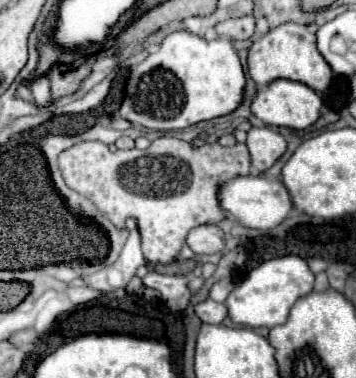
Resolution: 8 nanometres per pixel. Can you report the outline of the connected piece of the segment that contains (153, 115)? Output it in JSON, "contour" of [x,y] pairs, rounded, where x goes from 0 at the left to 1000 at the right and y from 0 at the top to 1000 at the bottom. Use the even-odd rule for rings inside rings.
{"contour":[[[497,79],[458,101],[441,138],[419,143],[396,169],[368,175],[362,206],[351,222],[351,254],[334,280],[334,302],[368,328],[390,328],[419,344],[447,344],[447,349],[514,344],[565,317],[593,317],[593,312],[654,296],[683,259],[683,233],[688,233],[683,175],[643,106],[615,101],[587,111],[525,79]]]}

